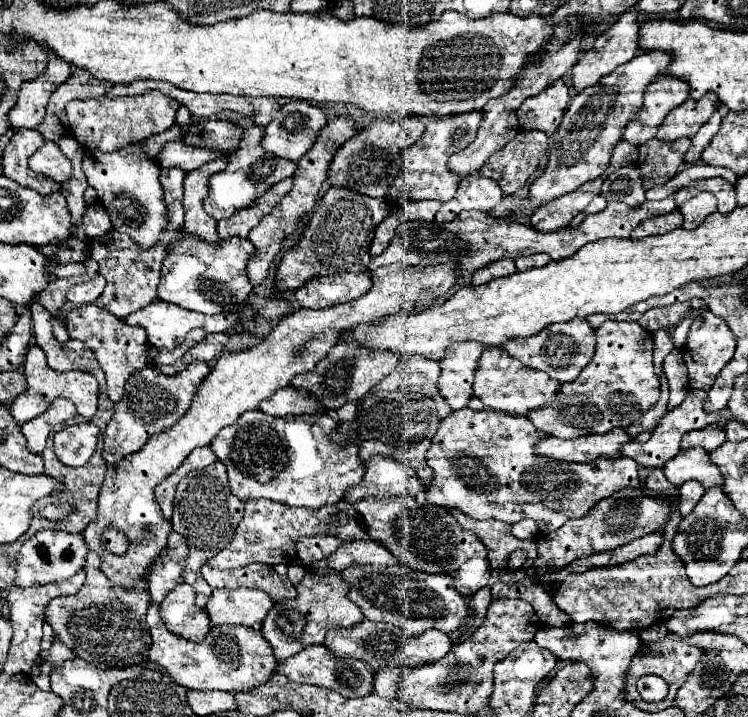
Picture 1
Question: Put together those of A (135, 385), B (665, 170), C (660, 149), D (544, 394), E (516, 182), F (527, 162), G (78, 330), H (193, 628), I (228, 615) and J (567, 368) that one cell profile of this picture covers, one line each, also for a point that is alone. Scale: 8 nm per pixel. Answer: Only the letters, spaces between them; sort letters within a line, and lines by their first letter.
A
B C
D
E F
G
H
I
J

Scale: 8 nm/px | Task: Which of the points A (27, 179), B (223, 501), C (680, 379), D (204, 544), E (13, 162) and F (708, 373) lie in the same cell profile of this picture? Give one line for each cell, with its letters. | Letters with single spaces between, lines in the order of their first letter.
A E
B D
C
F

